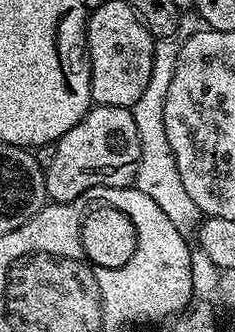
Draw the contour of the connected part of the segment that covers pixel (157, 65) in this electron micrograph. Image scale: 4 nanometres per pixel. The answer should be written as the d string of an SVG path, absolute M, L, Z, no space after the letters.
M160 38L154 43L154 59L152 60L152 76L148 76L148 88L140 95L134 105L136 133L140 136L140 164L134 177L133 185L144 196L148 196L183 232L197 231L200 225L200 211L192 204L192 196L188 196L184 188L184 180L180 180L180 168L176 168L176 156L168 148L168 136L164 132L164 100L168 100L168 84L172 84L172 75L176 72L179 43L174 38Z

